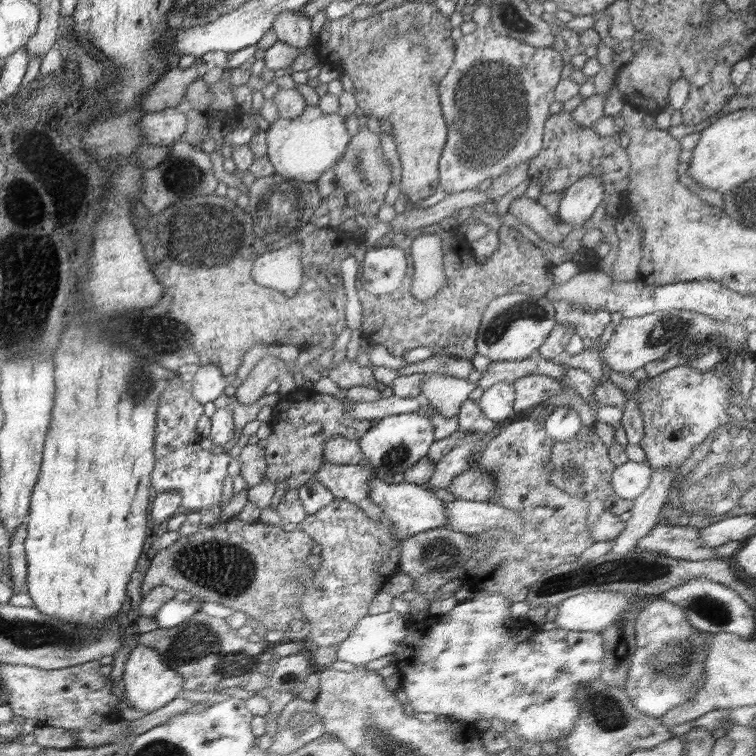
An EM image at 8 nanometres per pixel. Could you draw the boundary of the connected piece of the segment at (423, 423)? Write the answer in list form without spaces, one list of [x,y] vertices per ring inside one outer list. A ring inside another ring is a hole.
[[[423,412],[408,413],[380,419],[375,427],[370,427],[366,435],[358,440],[361,451],[367,456],[369,465],[375,470],[380,479],[390,479],[395,474],[400,474],[429,455],[431,444],[435,440],[435,427]]]

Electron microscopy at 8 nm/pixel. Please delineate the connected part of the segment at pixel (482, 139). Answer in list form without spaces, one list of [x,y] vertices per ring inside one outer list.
[[[479,3],[472,14],[476,22],[474,32],[464,35],[456,51],[456,68],[444,80],[444,116],[448,116],[450,133],[439,162],[439,187],[446,195],[474,191],[486,179],[498,179],[504,172],[535,159],[542,151],[547,120],[551,117],[550,105],[557,100],[555,88],[562,82],[564,62],[553,47],[536,48],[515,37],[495,31],[491,21],[491,8]]]

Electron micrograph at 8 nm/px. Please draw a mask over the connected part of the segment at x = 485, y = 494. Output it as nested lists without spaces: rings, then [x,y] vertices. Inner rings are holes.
[[[475,463],[453,479],[447,488],[458,499],[487,502],[495,491],[495,478]]]

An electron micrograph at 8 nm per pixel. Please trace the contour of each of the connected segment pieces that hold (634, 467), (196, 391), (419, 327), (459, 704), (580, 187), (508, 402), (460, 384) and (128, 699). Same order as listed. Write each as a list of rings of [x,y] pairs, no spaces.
[[[628,460],[612,474],[614,492],[626,500],[638,498],[651,483],[653,468],[649,464]]]
[[[209,364],[200,367],[188,386],[195,399],[206,404],[214,403],[229,384],[223,372],[216,365]]]
[[[510,221],[500,226],[497,235],[498,239],[500,239],[500,246],[494,252],[494,256],[488,262],[484,262],[484,264],[476,262],[470,252],[460,250],[460,264],[458,264],[460,276],[458,278],[450,278],[450,286],[446,284],[432,298],[428,298],[424,302],[420,302],[410,291],[412,284],[410,276],[413,276],[412,272],[414,272],[414,269],[408,270],[408,276],[406,276],[406,280],[403,281],[401,287],[390,294],[374,295],[367,291],[363,292],[360,295],[364,308],[361,328],[364,330],[362,336],[365,343],[369,346],[382,344],[390,354],[398,357],[403,356],[405,352],[413,348],[432,347],[433,355],[470,360],[472,355],[477,352],[475,342],[485,308],[493,298],[511,292],[544,297],[553,284],[552,267],[549,262],[544,260],[543,250],[539,246],[524,238],[520,231],[511,226]]]
[[[480,592],[469,601],[459,602],[456,607],[446,615],[438,615],[433,611],[421,616],[415,615],[411,617],[410,620],[408,620],[406,615],[404,616],[395,611],[375,616],[367,615],[356,625],[355,631],[351,633],[351,636],[348,636],[348,639],[344,641],[344,643],[339,644],[336,660],[352,664],[357,668],[366,667],[369,662],[378,660],[387,655],[394,655],[394,657],[397,658],[397,663],[400,660],[422,660],[422,662],[412,662],[410,684],[416,684],[416,686],[410,686],[407,682],[402,684],[402,689],[407,694],[408,700],[406,708],[409,712],[430,712],[430,714],[436,714],[439,718],[449,718],[452,721],[472,724],[475,724],[479,720],[492,721],[493,718],[497,718],[506,725],[506,729],[512,730],[519,738],[526,741],[540,744],[548,741],[561,743],[562,740],[568,737],[568,734],[572,732],[572,729],[575,728],[576,721],[578,721],[582,715],[579,702],[575,699],[578,689],[581,688],[583,684],[588,684],[596,680],[600,677],[600,673],[602,673],[602,660],[604,659],[603,638],[600,633],[596,632],[575,632],[566,631],[560,628],[546,630],[546,632],[541,631],[538,625],[534,625],[526,620],[514,618],[510,611],[510,607],[511,602],[504,598],[504,596],[497,593]]]
[[[584,176],[567,188],[559,204],[559,218],[564,223],[579,228],[590,219],[594,210],[602,204],[606,190],[603,180],[597,176]]]
[[[497,382],[483,392],[478,404],[482,413],[500,425],[516,415],[513,407],[515,399],[516,394],[512,384]]]
[[[425,374],[421,399],[429,402],[445,418],[458,415],[462,402],[469,398],[477,386],[468,379],[452,378],[441,374]]]
[[[137,644],[136,648],[130,652],[124,667],[124,703],[136,708],[136,710],[142,710],[146,714],[166,706],[168,702],[172,702],[178,696],[180,690],[183,690],[185,681],[182,674],[168,666],[161,654],[156,653],[156,650],[148,648],[146,645]]]

